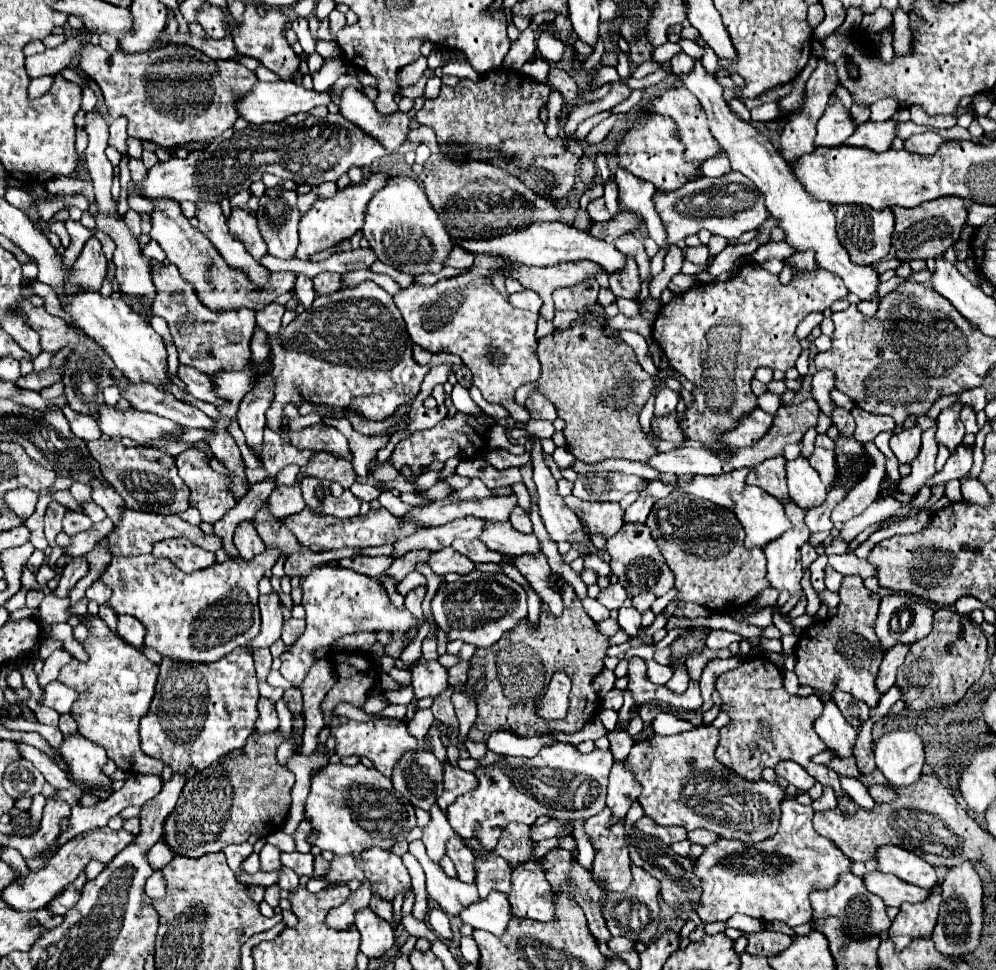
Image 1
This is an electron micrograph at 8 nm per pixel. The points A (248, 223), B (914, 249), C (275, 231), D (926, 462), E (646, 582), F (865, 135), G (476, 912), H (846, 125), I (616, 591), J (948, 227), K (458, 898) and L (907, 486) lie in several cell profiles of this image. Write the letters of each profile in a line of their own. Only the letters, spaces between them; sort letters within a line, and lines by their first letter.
A
B J
C
D L
E
F
G
H
I
K

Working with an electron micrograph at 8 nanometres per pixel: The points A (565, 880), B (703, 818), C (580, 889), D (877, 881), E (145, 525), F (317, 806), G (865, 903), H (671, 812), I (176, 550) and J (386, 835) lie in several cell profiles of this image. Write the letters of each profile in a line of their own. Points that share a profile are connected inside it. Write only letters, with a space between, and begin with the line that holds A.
A C
B H
D
E
F J
G
I

